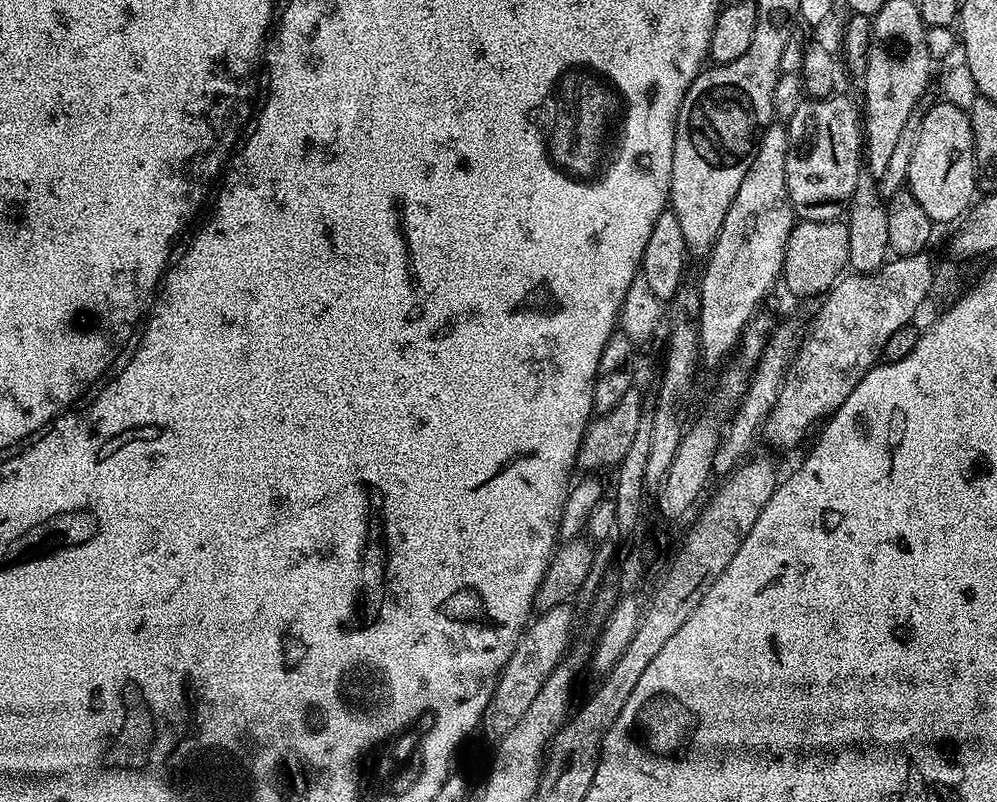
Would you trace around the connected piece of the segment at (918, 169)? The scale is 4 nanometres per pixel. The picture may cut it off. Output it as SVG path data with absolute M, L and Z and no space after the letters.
M937 102L928 113L921 115L918 146L914 146L914 154L910 154L906 188L937 225L959 221L972 207L978 192L976 151L972 123L965 109Z

